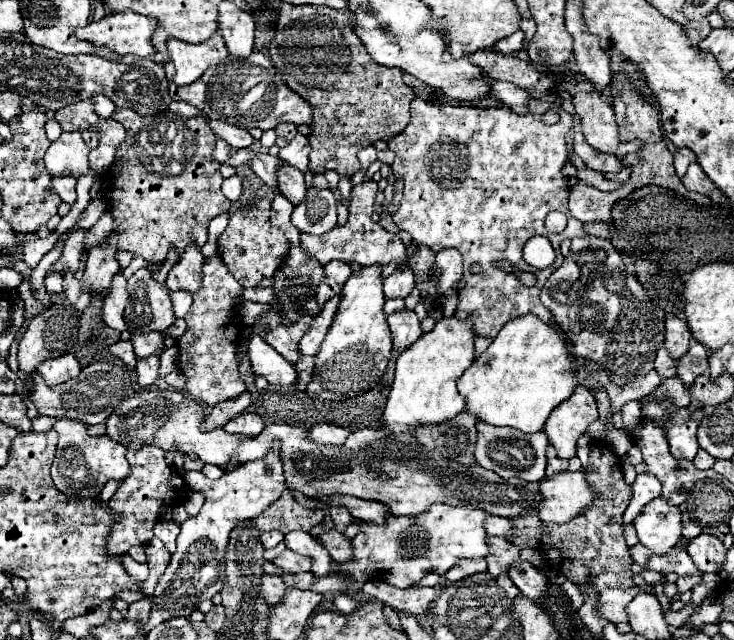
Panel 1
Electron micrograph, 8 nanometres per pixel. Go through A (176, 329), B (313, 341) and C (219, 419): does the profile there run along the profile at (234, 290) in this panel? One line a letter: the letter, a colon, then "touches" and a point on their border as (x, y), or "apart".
A: touches (184, 330)
B: apart
C: touches (229, 398)

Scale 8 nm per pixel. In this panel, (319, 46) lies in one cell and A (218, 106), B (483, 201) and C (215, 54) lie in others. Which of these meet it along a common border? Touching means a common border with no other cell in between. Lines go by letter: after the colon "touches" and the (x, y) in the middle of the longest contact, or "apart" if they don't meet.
A: touches (290, 88)
B: touches (406, 124)
C: apart

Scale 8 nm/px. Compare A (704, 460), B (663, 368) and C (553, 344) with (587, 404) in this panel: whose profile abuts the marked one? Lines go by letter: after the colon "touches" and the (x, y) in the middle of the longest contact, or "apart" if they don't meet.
A: apart
B: apart
C: touches (558, 405)

